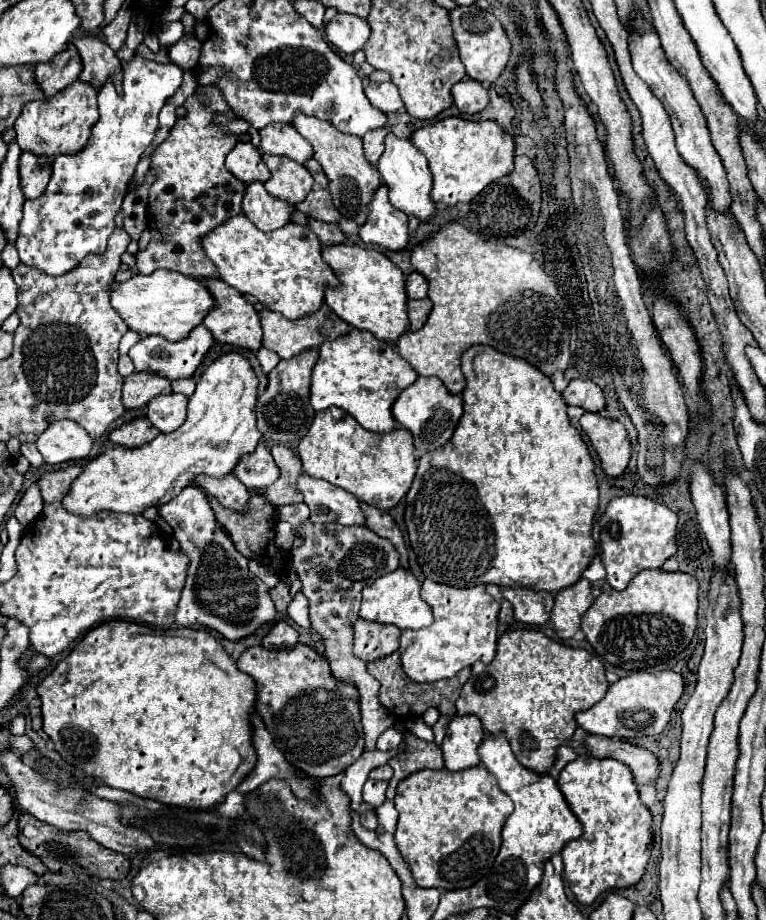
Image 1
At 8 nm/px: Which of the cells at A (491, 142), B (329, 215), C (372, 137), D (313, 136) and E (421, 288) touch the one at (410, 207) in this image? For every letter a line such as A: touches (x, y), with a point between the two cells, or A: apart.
A: touches (428, 168)
B: apart
C: touches (383, 148)
D: touches (379, 173)
E: apart

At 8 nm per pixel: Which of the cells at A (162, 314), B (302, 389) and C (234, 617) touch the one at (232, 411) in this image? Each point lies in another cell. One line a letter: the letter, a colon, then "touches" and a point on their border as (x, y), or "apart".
A: apart
B: touches (255, 418)
C: touches (177, 494)

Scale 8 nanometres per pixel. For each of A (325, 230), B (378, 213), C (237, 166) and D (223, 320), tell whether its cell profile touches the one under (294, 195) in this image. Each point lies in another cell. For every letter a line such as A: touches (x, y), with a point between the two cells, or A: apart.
A: apart
B: apart
C: touches (266, 168)
D: apart

